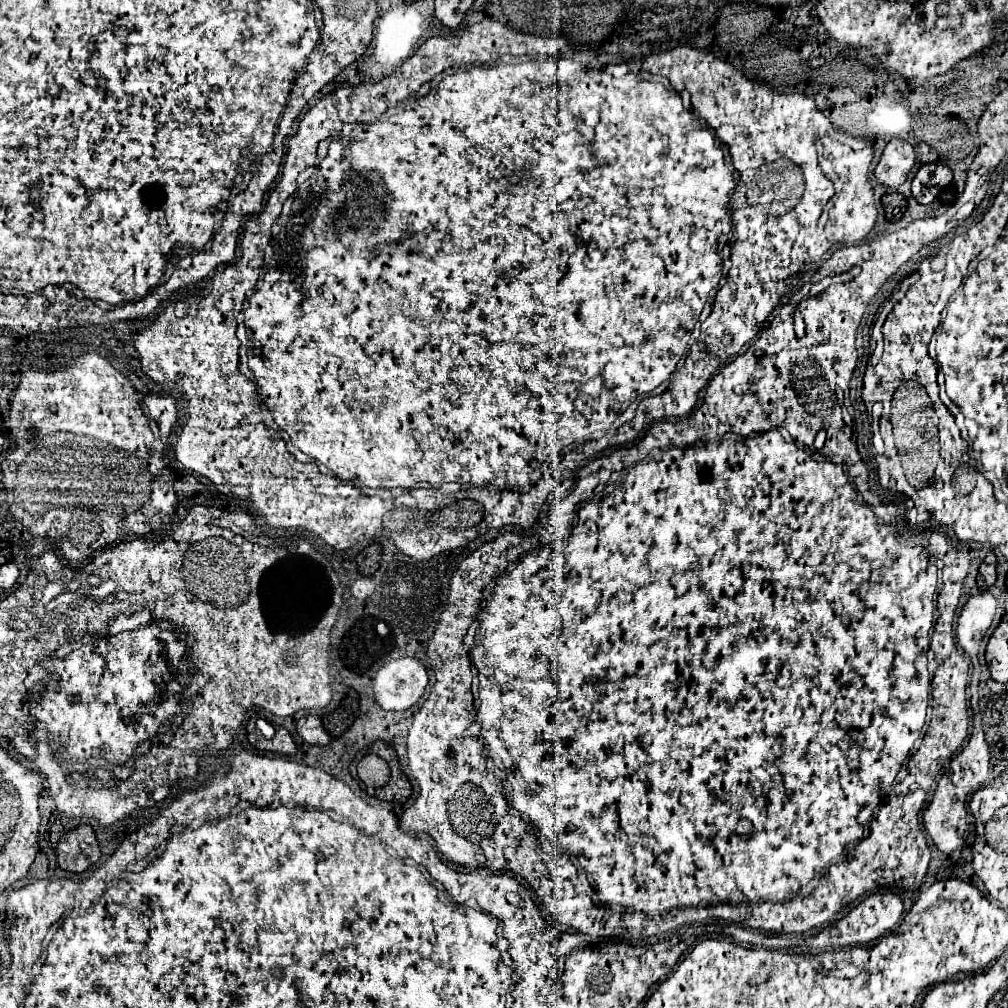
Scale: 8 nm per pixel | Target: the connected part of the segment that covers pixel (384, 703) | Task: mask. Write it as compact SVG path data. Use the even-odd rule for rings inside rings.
M417 658L391 660L375 674L375 702L389 712L407 710L423 696L427 682L427 670Z

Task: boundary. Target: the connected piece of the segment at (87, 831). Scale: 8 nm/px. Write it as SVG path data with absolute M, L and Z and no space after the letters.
M89 824L77 826L71 832L63 834L57 844L57 862L63 870L69 872L85 872L99 860L99 844L95 832Z

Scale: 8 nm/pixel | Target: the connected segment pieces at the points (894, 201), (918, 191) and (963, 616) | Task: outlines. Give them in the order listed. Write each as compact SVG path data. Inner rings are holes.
M899 193L885 194L882 197L881 202L882 202L883 207L884 207L885 216L891 222L898 221L902 217L903 212L907 208L906 198L902 194L899 194ZM895 207L901 208L900 214L897 214L897 215L893 214L893 209Z
M927 164L923 166L917 176L913 178L911 192L921 204L929 204L937 192L951 182L951 170L947 166L939 164Z
M981 592L967 600L957 618L957 642L969 654L971 664L979 664L981 638L998 626L992 625L997 617L996 611L997 600L993 598L993 594Z

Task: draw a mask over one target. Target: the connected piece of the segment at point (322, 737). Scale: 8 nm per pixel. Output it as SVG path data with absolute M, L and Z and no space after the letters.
M305 716L297 722L297 732L299 736L309 742L309 744L329 744L331 736L325 732L321 720L317 716Z

